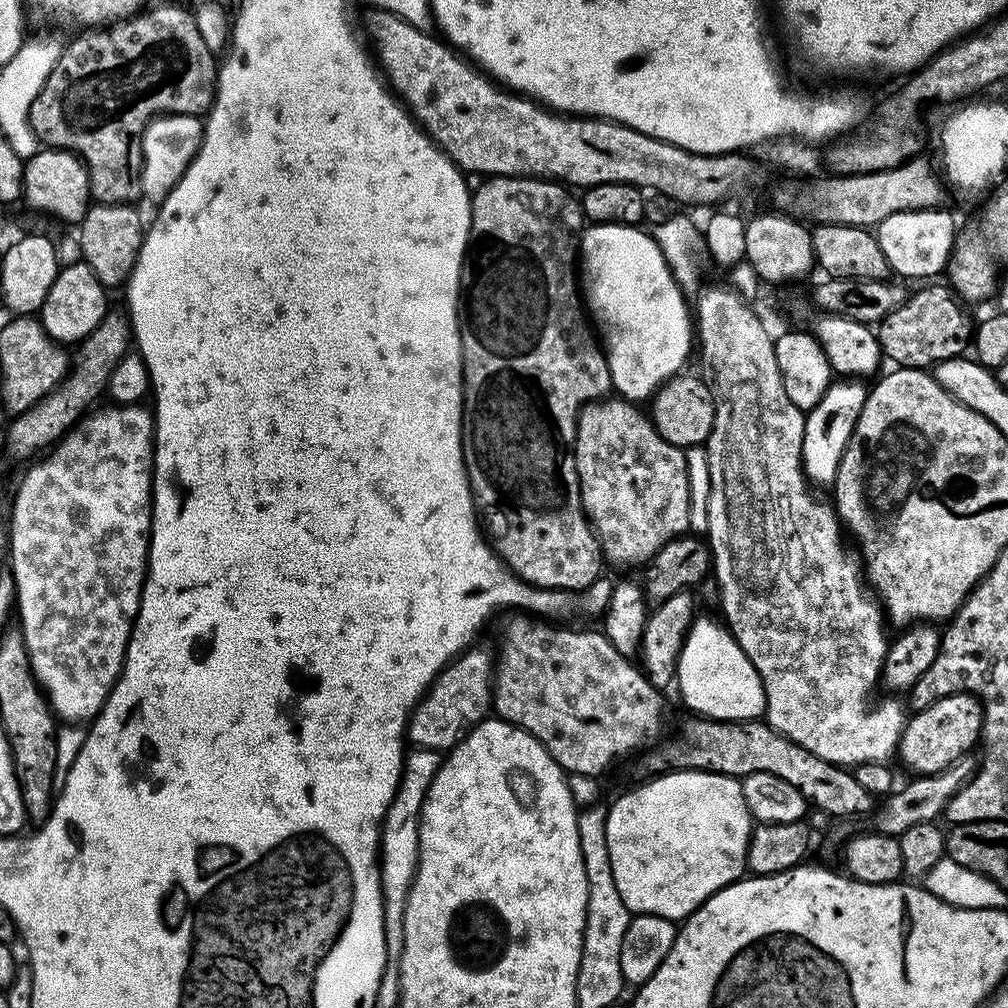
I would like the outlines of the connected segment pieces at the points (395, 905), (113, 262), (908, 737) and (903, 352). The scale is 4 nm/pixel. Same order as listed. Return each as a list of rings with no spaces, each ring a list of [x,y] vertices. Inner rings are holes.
[[[416,748],[407,753],[400,786],[392,805],[384,815],[382,835],[378,849],[380,865],[380,893],[384,899],[384,945],[389,961],[399,961],[404,945],[404,915],[408,892],[412,889],[412,879],[416,876],[416,865],[420,850],[420,807],[428,793],[428,787],[434,782],[442,763],[439,751],[431,748]]]
[[[97,203],[89,207],[78,225],[80,231],[80,252],[83,263],[89,264],[105,289],[116,288],[132,272],[140,260],[140,247],[144,245],[146,224],[140,221],[135,207],[128,204]]]
[[[966,691],[936,700],[925,709],[909,715],[908,725],[899,733],[900,760],[916,772],[917,777],[929,778],[935,772],[944,772],[956,764],[972,747],[976,748],[983,730],[984,707],[975,695]]]
[[[924,288],[916,300],[909,299],[892,313],[887,322],[879,325],[879,347],[886,350],[886,356],[893,360],[893,365],[928,370],[944,360],[963,357],[967,348],[969,351],[973,325],[968,325],[963,310],[959,308],[961,305],[951,295],[948,296],[936,296],[934,289]]]

